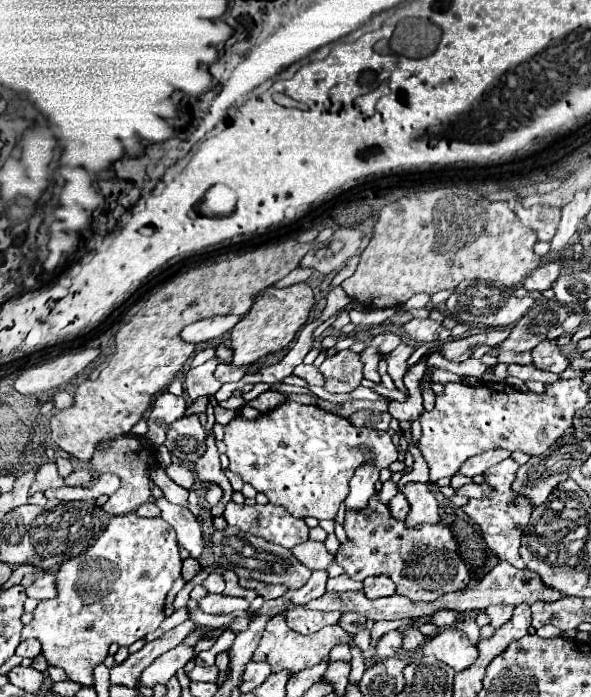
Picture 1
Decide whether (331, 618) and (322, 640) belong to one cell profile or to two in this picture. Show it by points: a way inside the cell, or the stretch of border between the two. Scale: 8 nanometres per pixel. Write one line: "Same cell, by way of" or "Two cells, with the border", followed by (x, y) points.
Two cells, with the border (284, 615), (287, 625), (293, 631), (306, 636), (317, 633), (323, 627), (337, 624)

